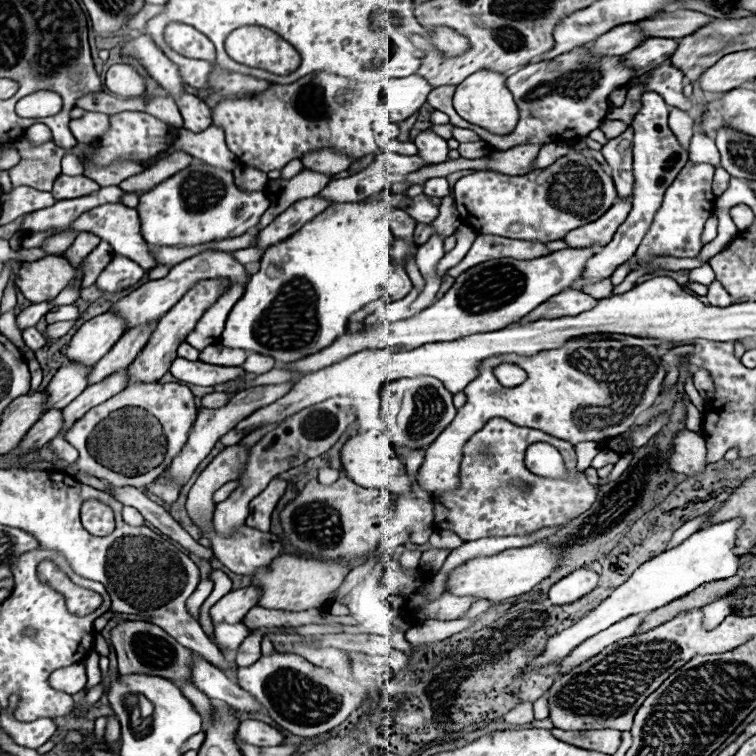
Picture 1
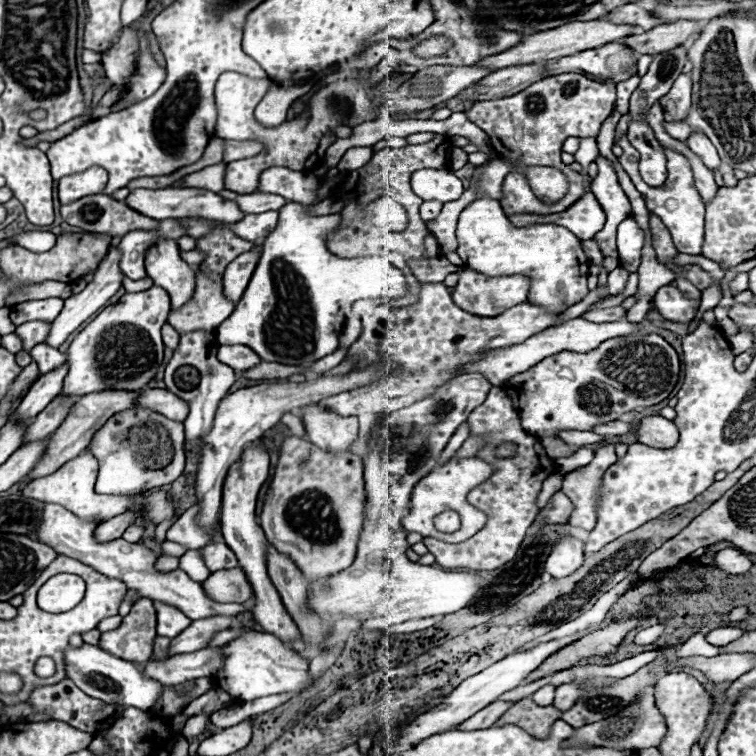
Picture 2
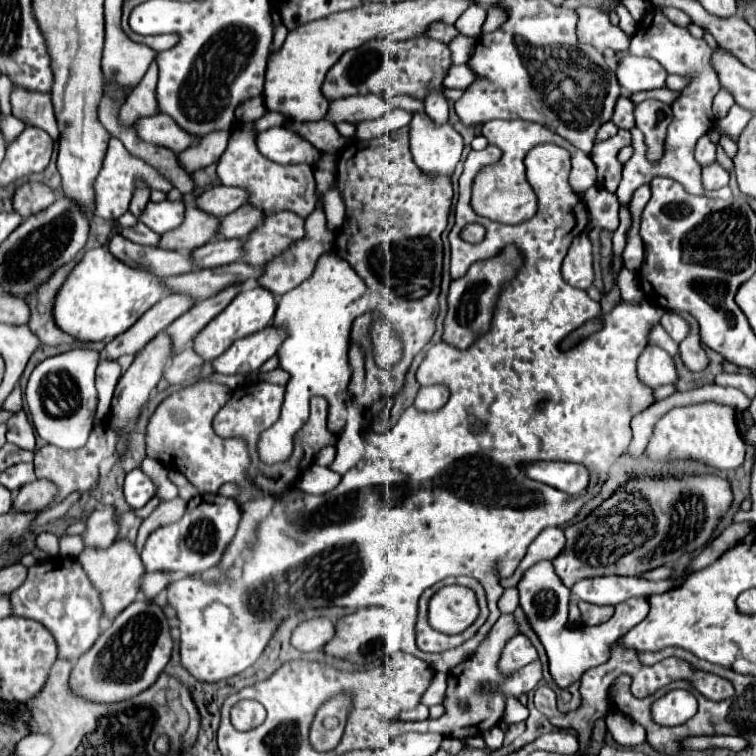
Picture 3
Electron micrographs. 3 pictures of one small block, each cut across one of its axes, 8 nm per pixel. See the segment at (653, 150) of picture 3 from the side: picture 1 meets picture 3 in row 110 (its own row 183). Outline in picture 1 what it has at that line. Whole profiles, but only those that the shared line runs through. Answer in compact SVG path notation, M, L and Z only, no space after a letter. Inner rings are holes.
M644 92L642 94L642 110L636 114L632 128L634 128L634 202L632 202L632 210L626 218L626 222L618 228L618 232L614 234L614 238L610 240L610 244L606 244L600 252L596 252L584 266L580 278L574 280L574 284L570 286L572 290L582 290L582 286L586 284L594 284L600 282L604 278L608 278L620 264L624 264L630 256L634 256L636 248L640 246L644 234L648 232L656 208L660 208L664 192L668 190L668 186L672 184L672 180L678 176L680 168L688 162L688 152L678 144L676 136L670 132L668 128L668 104L664 104L662 96L658 96L656 92Z

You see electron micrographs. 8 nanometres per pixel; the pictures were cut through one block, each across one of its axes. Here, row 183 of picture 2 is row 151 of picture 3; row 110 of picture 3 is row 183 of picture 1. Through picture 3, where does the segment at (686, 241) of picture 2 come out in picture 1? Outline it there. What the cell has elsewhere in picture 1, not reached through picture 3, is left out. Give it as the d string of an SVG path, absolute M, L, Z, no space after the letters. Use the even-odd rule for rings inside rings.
M688 162L672 186L668 188L662 206L658 208L654 222L644 236L642 244L638 246L636 254L646 258L652 254L660 256L676 256L676 258L694 258L702 250L702 230L704 222L712 216L714 212L714 194L712 194L712 176L714 176L714 166L710 164L694 164Z

